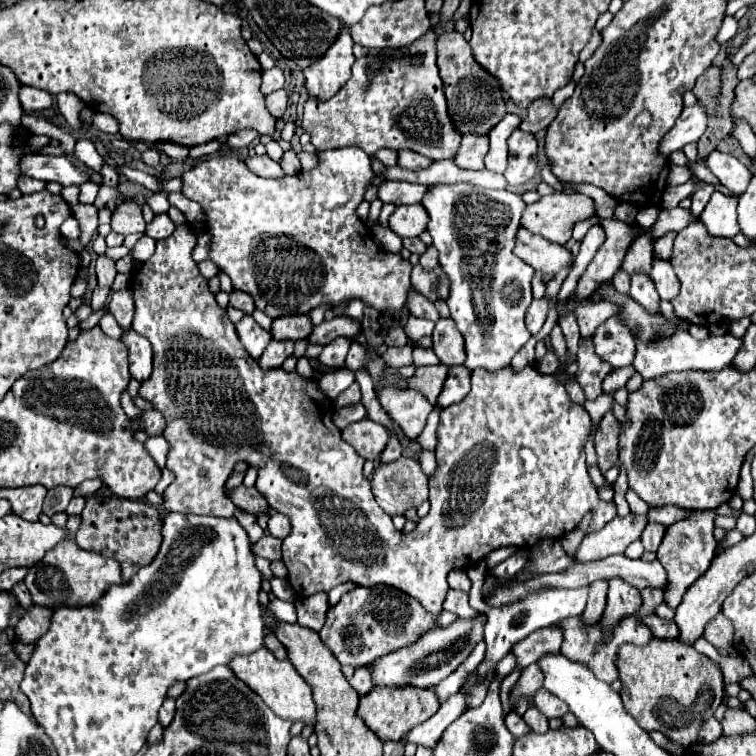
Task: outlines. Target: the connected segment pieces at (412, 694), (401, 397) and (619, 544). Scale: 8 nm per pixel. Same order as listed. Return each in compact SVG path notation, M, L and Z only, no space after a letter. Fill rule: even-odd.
M400 685L400 687L374 687L368 695L360 697L358 705L358 717L382 739L394 739L400 741L408 729L412 729L418 723L424 723L428 717L432 717L440 707L436 689L416 689L410 685Z
M394 387L380 389L378 399L384 411L404 429L410 439L416 439L422 433L426 417L434 409L424 395L416 391L396 391Z
M646 515L614 517L600 531L588 533L578 545L572 559L574 563L588 563L588 561L600 561L616 553L624 553L624 549L632 541L640 539L644 527L646 527Z

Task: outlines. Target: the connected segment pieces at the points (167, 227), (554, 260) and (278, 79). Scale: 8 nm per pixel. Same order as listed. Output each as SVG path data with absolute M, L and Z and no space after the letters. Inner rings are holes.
M166 213L154 215L154 221L146 227L146 235L150 235L152 239L168 239L174 233L176 225L170 221L170 217Z
M520 227L520 241L516 243L516 255L544 275L558 275L574 267L572 251L564 245L546 241L540 235L530 235Z
M272 67L262 73L262 87L260 89L264 95L268 95L280 87L284 87L284 73L280 67Z

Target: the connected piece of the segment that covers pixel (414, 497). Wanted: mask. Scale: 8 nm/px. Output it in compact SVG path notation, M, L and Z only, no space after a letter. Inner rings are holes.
M400 457L374 469L372 493L378 505L390 517L396 517L410 507L418 509L428 499L428 479L416 459Z

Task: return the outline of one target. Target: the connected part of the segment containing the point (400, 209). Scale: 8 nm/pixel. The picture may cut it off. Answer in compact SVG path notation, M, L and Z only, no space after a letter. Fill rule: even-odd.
M418 203L418 205L398 205L388 221L390 229L404 239L404 237L418 237L420 233L424 233L428 219L430 217L426 209Z

